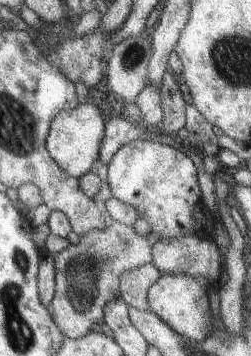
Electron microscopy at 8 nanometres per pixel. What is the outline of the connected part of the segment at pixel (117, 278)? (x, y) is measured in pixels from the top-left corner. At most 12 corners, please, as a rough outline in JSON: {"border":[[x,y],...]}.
{"border":[[112,220],[54,254],[50,314],[78,339],[153,264],[153,242]]}

